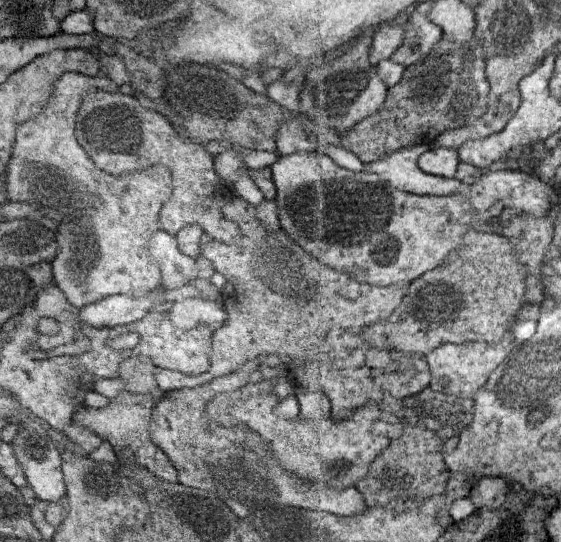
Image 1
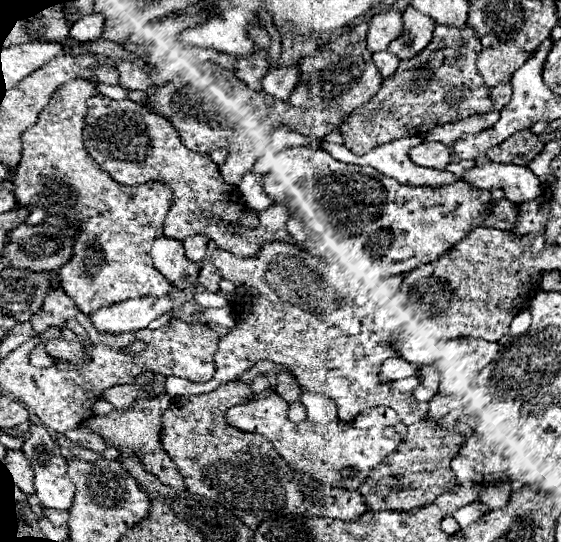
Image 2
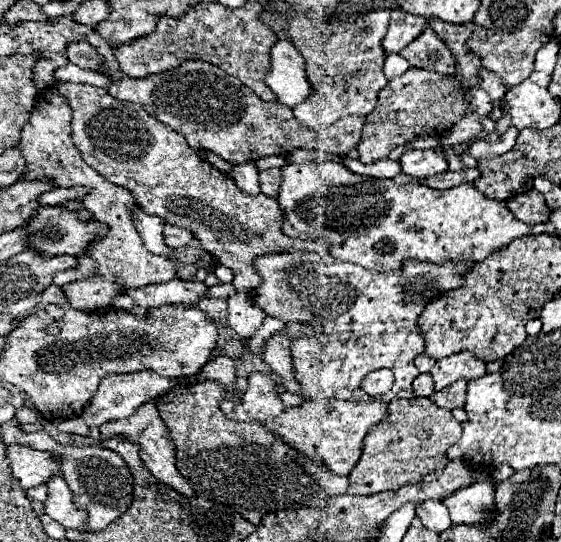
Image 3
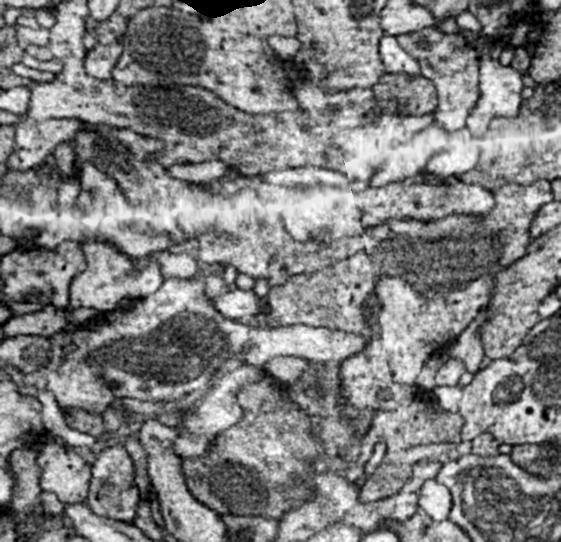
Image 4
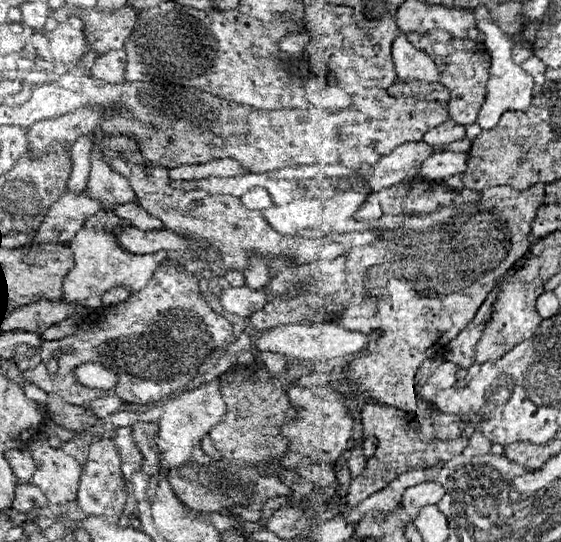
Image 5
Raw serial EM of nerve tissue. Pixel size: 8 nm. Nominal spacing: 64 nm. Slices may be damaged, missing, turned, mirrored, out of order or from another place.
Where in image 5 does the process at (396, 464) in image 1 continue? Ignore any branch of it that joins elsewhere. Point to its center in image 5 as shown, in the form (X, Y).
(405, 445)

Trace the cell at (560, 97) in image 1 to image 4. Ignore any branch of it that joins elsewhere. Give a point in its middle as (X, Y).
(560, 46)

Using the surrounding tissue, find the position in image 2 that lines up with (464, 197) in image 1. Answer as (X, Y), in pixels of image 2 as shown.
(457, 190)

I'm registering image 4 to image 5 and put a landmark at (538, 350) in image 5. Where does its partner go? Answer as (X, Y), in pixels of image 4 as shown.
(545, 349)

